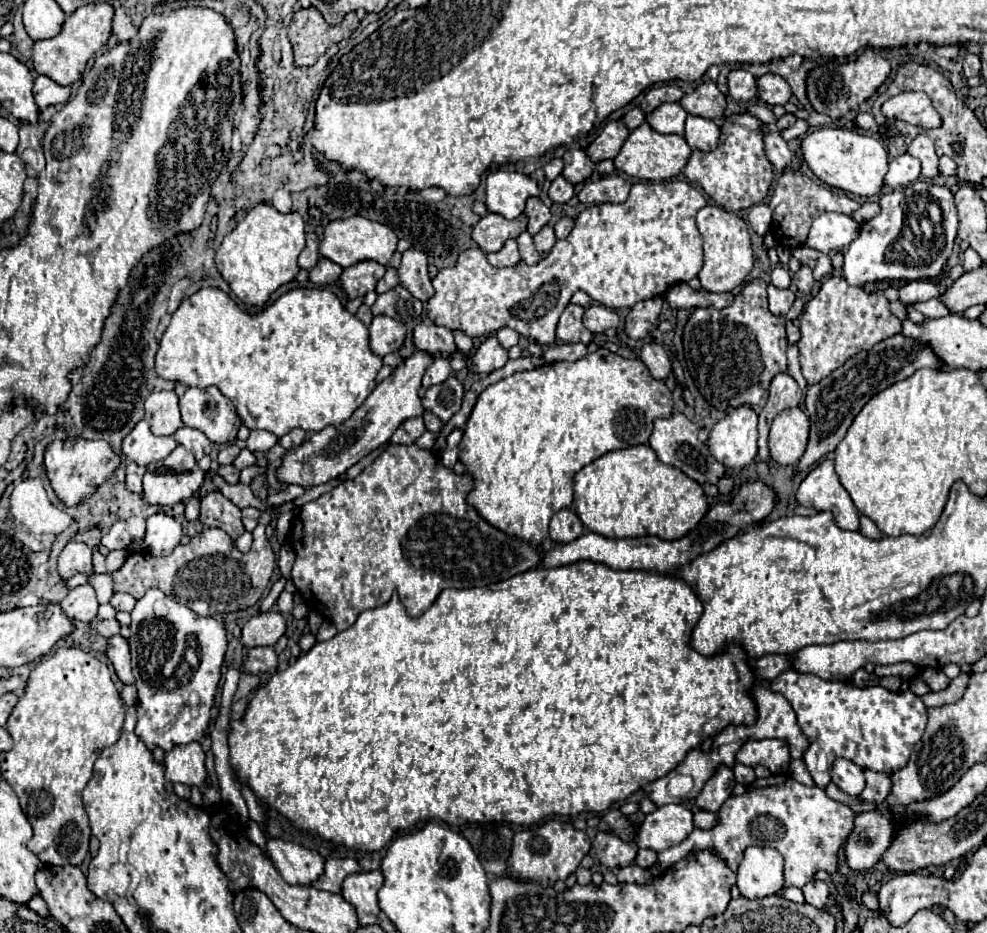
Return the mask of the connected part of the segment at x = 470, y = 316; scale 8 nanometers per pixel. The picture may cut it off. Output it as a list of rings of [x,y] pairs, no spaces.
[[[686,181],[636,183],[632,185],[630,197],[624,203],[586,207],[576,217],[572,233],[566,239],[560,239],[538,265],[526,265],[520,261],[514,267],[496,269],[488,263],[486,251],[478,247],[466,249],[460,253],[454,267],[438,271],[438,275],[432,279],[434,295],[426,305],[428,319],[434,325],[442,325],[450,331],[462,331],[472,339],[492,335],[502,327],[510,327],[528,341],[550,345],[556,339],[554,333],[558,317],[576,291],[588,293],[590,299],[608,309],[628,309],[638,301],[664,295],[666,289],[680,281],[690,281],[696,277],[702,267],[702,235],[694,217],[704,205],[704,195]]]

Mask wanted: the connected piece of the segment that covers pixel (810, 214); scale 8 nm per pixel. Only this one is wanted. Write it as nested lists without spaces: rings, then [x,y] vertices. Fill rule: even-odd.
[[[786,167],[782,177],[778,179],[776,187],[774,187],[774,193],[770,197],[770,203],[768,207],[772,209],[774,217],[772,217],[772,227],[770,227],[770,233],[772,237],[778,241],[778,245],[782,247],[788,247],[788,249],[794,249],[794,247],[800,247],[806,243],[806,237],[808,237],[808,229],[812,225],[812,221],[826,213],[826,211],[838,211],[838,213],[846,213],[846,215],[852,215],[860,205],[850,199],[845,192],[828,187],[806,177],[800,169],[792,169],[792,167]]]

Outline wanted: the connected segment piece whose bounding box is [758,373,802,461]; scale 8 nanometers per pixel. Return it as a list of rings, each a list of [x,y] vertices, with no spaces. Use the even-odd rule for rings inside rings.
[[[778,373],[772,383],[770,383],[770,395],[768,395],[768,403],[766,407],[760,411],[760,423],[758,423],[758,431],[760,431],[760,439],[758,439],[758,455],[760,459],[768,459],[768,431],[772,425],[772,419],[790,407],[796,407],[796,403],[800,403],[802,399],[802,389],[798,387],[798,383],[788,375],[788,373]]]

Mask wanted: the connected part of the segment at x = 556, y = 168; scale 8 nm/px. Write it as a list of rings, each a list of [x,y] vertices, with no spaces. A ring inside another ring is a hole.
[[[552,159],[550,163],[546,163],[546,165],[544,165],[546,179],[548,179],[548,181],[554,181],[554,179],[556,179],[556,177],[562,173],[562,169],[564,169],[562,159]]]

